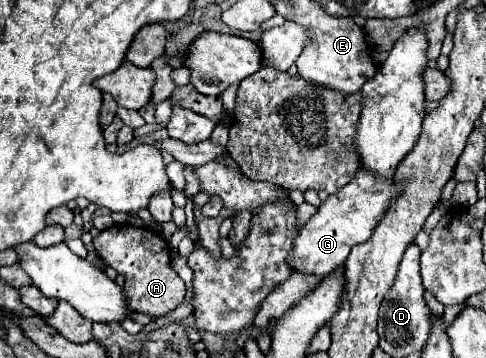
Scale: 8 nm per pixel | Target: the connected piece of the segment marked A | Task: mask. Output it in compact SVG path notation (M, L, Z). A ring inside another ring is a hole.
M116 223L94 237L94 249L108 267L112 267L126 279L124 295L132 311L150 317L162 317L184 301L186 285L172 269L170 245L158 231L152 231L148 227L132 227L128 223Z

